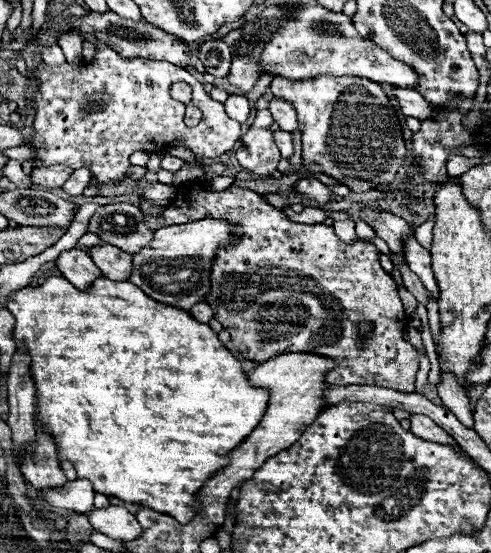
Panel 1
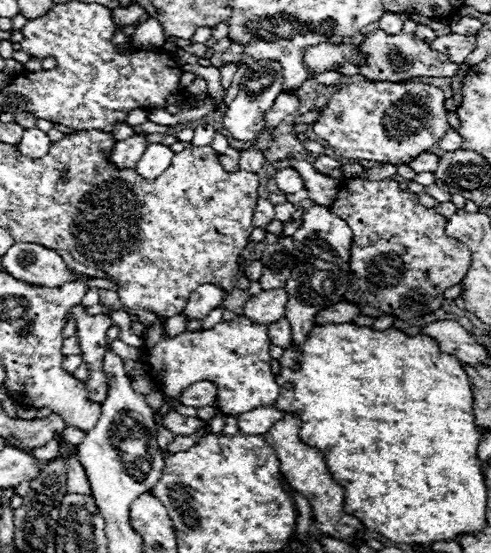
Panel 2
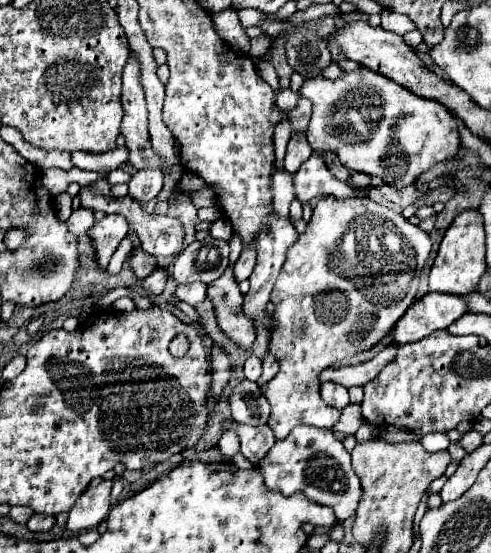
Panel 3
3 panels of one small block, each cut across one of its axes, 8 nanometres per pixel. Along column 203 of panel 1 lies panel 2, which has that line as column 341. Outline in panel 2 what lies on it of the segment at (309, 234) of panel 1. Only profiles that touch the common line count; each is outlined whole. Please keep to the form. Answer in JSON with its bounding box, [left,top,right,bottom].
[330,178,472,320]

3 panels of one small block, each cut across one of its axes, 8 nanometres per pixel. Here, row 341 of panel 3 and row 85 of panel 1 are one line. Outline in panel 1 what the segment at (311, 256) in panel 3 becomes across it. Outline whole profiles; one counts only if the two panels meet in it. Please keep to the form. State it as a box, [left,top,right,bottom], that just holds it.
[270,76,406,192]

